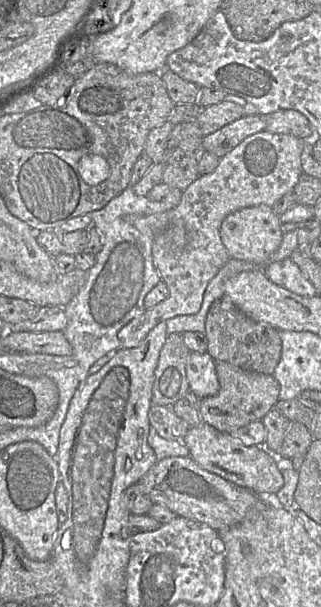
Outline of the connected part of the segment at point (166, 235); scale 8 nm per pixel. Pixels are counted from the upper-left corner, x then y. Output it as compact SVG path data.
M261 131L241 141L230 152L225 154L217 167L209 174L199 175L182 193L180 202L170 210L170 224L153 238L153 264L161 280L167 285L168 297L131 320L118 332L119 349L138 346L152 328L160 322L179 315L196 314L202 304L203 295L208 283L226 264L230 256L220 237L220 227L224 218L242 208L265 205L271 207L277 200L293 192L301 175L301 153L305 140L290 134L275 134Z

